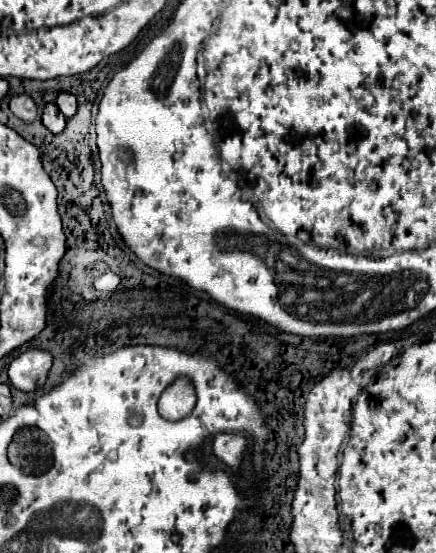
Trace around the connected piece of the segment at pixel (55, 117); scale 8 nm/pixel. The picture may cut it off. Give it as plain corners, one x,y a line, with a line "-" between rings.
54,102
44,104
44,110
42,110
42,124
44,124
50,132
54,132
54,134
60,134
60,132
64,130
66,118
64,118
64,114
56,108

